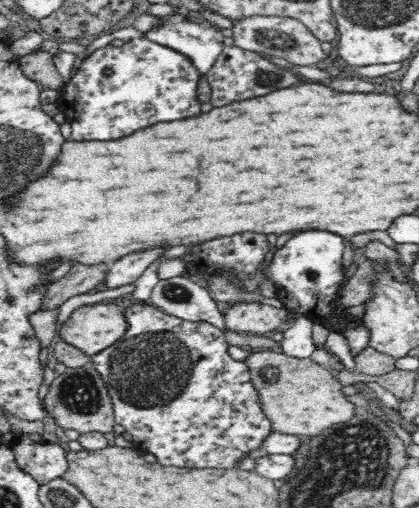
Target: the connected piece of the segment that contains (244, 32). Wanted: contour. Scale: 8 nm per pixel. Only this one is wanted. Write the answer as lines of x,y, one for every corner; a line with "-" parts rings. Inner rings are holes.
251,16
235,20
232,27
234,44
251,52
267,52
271,56
283,58
297,66
317,66
329,60
329,53
323,51
321,41
298,19
281,16

